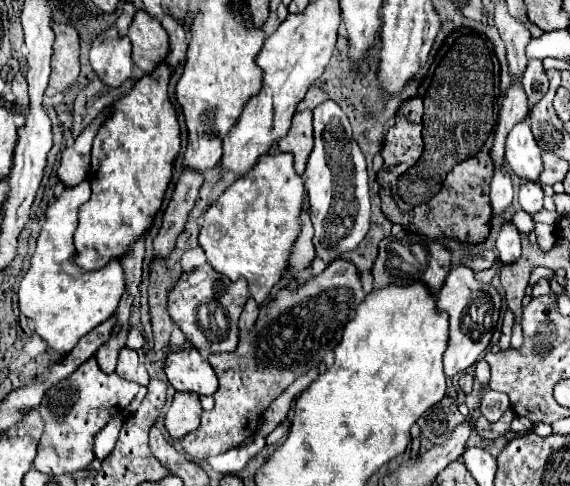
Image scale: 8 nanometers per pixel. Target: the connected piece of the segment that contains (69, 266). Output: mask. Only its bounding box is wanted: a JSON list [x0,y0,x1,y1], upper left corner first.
[18,108,126,354]

